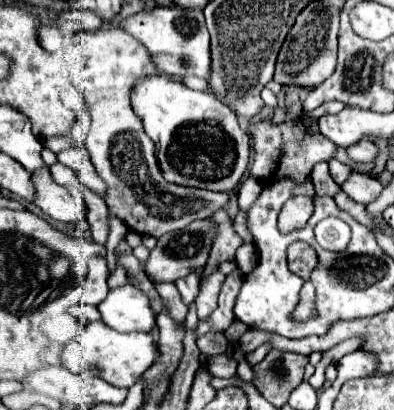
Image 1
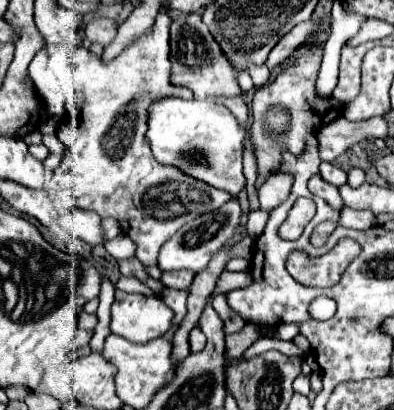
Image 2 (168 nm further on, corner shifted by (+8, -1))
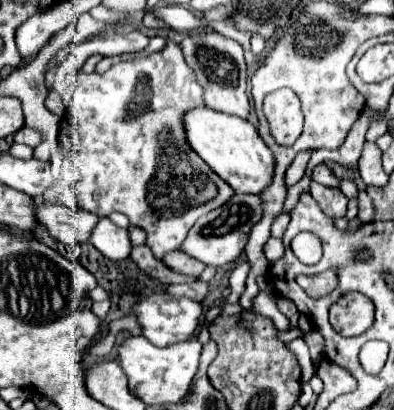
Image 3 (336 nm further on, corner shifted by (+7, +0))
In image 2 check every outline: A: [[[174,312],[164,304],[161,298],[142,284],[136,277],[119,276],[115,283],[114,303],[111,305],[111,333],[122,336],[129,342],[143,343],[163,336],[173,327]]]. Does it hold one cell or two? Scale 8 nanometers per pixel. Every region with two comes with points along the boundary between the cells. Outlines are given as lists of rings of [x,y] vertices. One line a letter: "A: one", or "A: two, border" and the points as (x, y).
A: two, border (115, 289), (134, 292), (153, 294)

